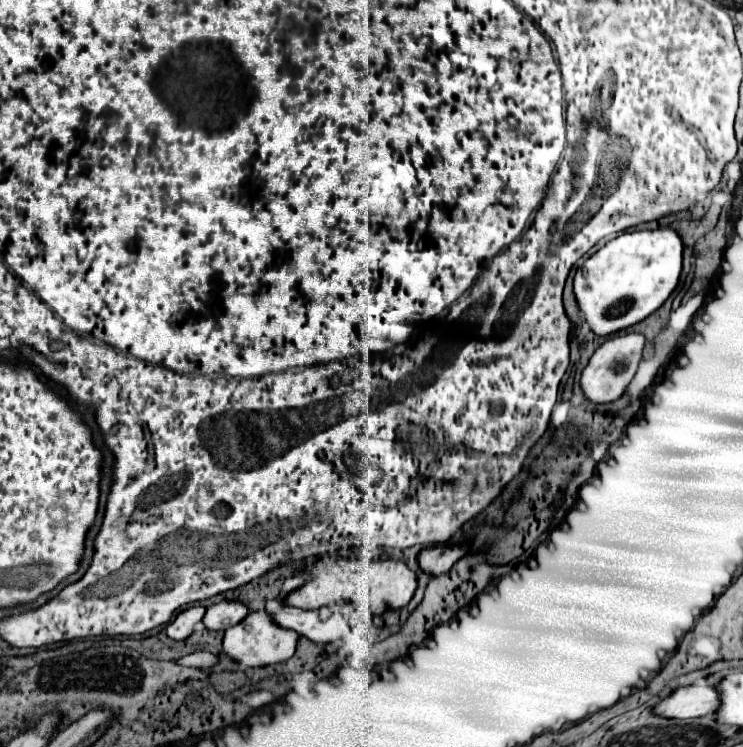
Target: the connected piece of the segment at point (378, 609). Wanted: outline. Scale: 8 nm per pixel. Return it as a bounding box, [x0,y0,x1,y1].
[286,558,418,614]

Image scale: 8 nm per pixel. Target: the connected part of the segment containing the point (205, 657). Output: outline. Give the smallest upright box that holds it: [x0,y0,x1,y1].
[186,652,218,668]

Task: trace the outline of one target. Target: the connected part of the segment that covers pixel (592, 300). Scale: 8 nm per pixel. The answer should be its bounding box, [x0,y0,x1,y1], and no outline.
[574,228,684,336]

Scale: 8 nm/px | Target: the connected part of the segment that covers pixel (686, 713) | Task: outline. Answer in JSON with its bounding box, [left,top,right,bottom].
[652,684,716,718]

